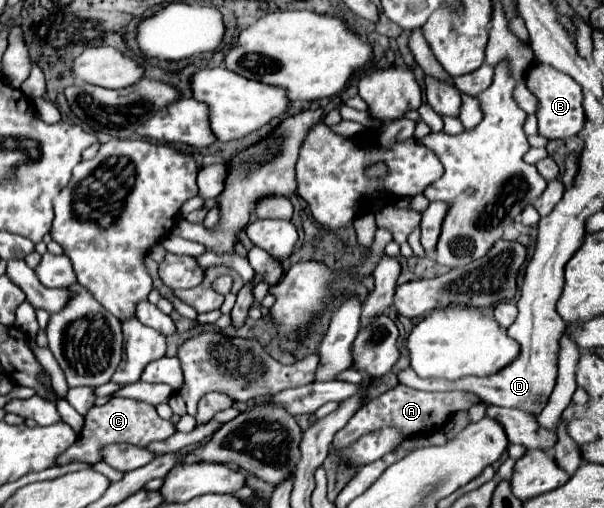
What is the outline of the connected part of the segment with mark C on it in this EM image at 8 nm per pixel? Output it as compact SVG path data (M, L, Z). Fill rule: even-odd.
M112 398L106 404L92 406L88 410L88 414L84 416L82 436L78 436L78 440L56 458L56 464L68 464L68 462L78 462L78 460L96 464L96 462L102 462L104 446L120 444L120 442L134 444L134 446L138 446L138 444L148 446L150 442L160 442L173 434L168 420L164 420L156 414L156 406L140 402L140 400L132 400L132 398Z

